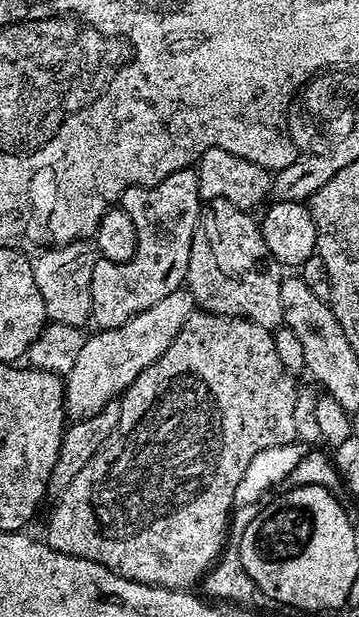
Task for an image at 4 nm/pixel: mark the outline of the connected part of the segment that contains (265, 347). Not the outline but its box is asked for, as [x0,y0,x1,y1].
[43,312,299,591]

